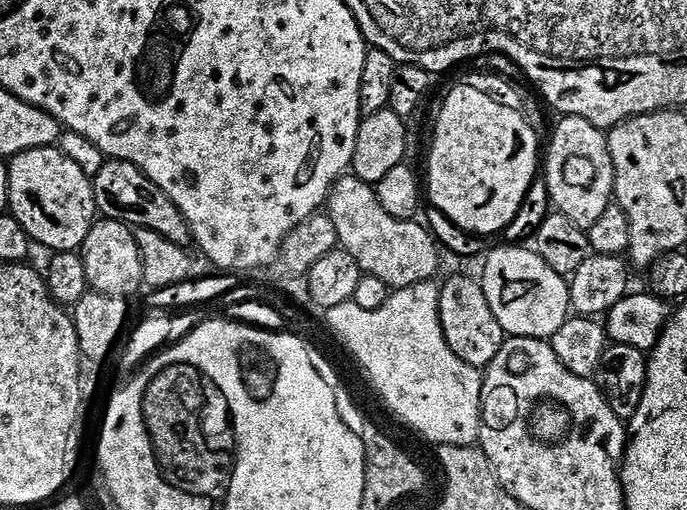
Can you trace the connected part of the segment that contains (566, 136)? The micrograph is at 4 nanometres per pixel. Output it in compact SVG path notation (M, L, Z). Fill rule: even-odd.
M566 116L557 121L552 141L546 144L548 192L556 203L555 211L559 215L567 218L576 228L587 230L614 204L616 179L608 138L601 129L586 122L586 118Z

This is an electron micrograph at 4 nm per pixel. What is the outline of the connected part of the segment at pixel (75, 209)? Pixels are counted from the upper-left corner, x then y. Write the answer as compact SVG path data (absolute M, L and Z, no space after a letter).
M59 147L35 148L11 157L8 170L8 202L17 220L36 240L56 252L73 252L83 245L98 216L92 180Z

